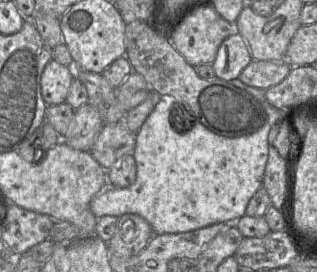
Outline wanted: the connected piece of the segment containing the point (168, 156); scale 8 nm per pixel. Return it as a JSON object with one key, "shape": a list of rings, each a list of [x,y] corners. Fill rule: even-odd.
{"shape":[[[239,78],[230,81],[234,86],[248,92],[263,109],[262,122],[264,129],[250,137],[229,138],[220,136],[199,122],[189,120],[182,107],[177,107],[177,101],[172,96],[162,95],[154,110],[147,117],[140,130],[136,133],[134,159],[137,174],[135,182],[127,188],[107,186],[91,201],[92,213],[102,216],[120,217],[124,214],[137,214],[143,217],[152,227],[154,234],[184,233],[206,226],[236,222],[243,217],[250,199],[263,186],[263,177],[267,161],[264,162],[263,134],[267,124],[279,114],[266,104],[265,91],[244,84]]]}

